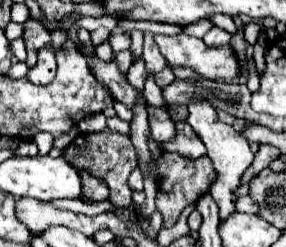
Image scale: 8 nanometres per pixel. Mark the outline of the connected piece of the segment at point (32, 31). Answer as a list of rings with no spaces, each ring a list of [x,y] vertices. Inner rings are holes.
[[[27,19],[25,21],[25,33],[23,33],[23,41],[25,41],[25,47],[27,47],[27,65],[35,65],[35,53],[41,49],[41,47],[49,47],[51,45],[51,35],[49,31],[33,21],[33,19]]]

